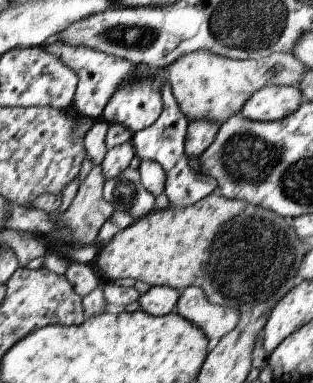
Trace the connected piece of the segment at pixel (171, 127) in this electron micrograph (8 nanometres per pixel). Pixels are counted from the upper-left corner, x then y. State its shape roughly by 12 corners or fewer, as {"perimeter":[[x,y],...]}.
{"perimeter":[[168,80],[163,111],[131,142],[141,161],[165,169],[164,194],[183,209],[212,194],[214,177],[189,166],[190,121]]}

